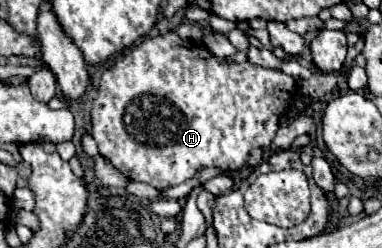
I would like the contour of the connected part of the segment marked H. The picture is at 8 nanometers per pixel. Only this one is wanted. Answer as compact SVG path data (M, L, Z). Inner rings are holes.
M166 32L144 40L102 74L98 96L90 110L92 138L100 154L124 176L166 190L192 178L200 166L218 166L224 170L240 168L254 148L268 146L266 140L274 138L278 118L296 92L292 76L280 70L268 70L250 62L226 66L206 48L194 42L190 46L178 34Z

